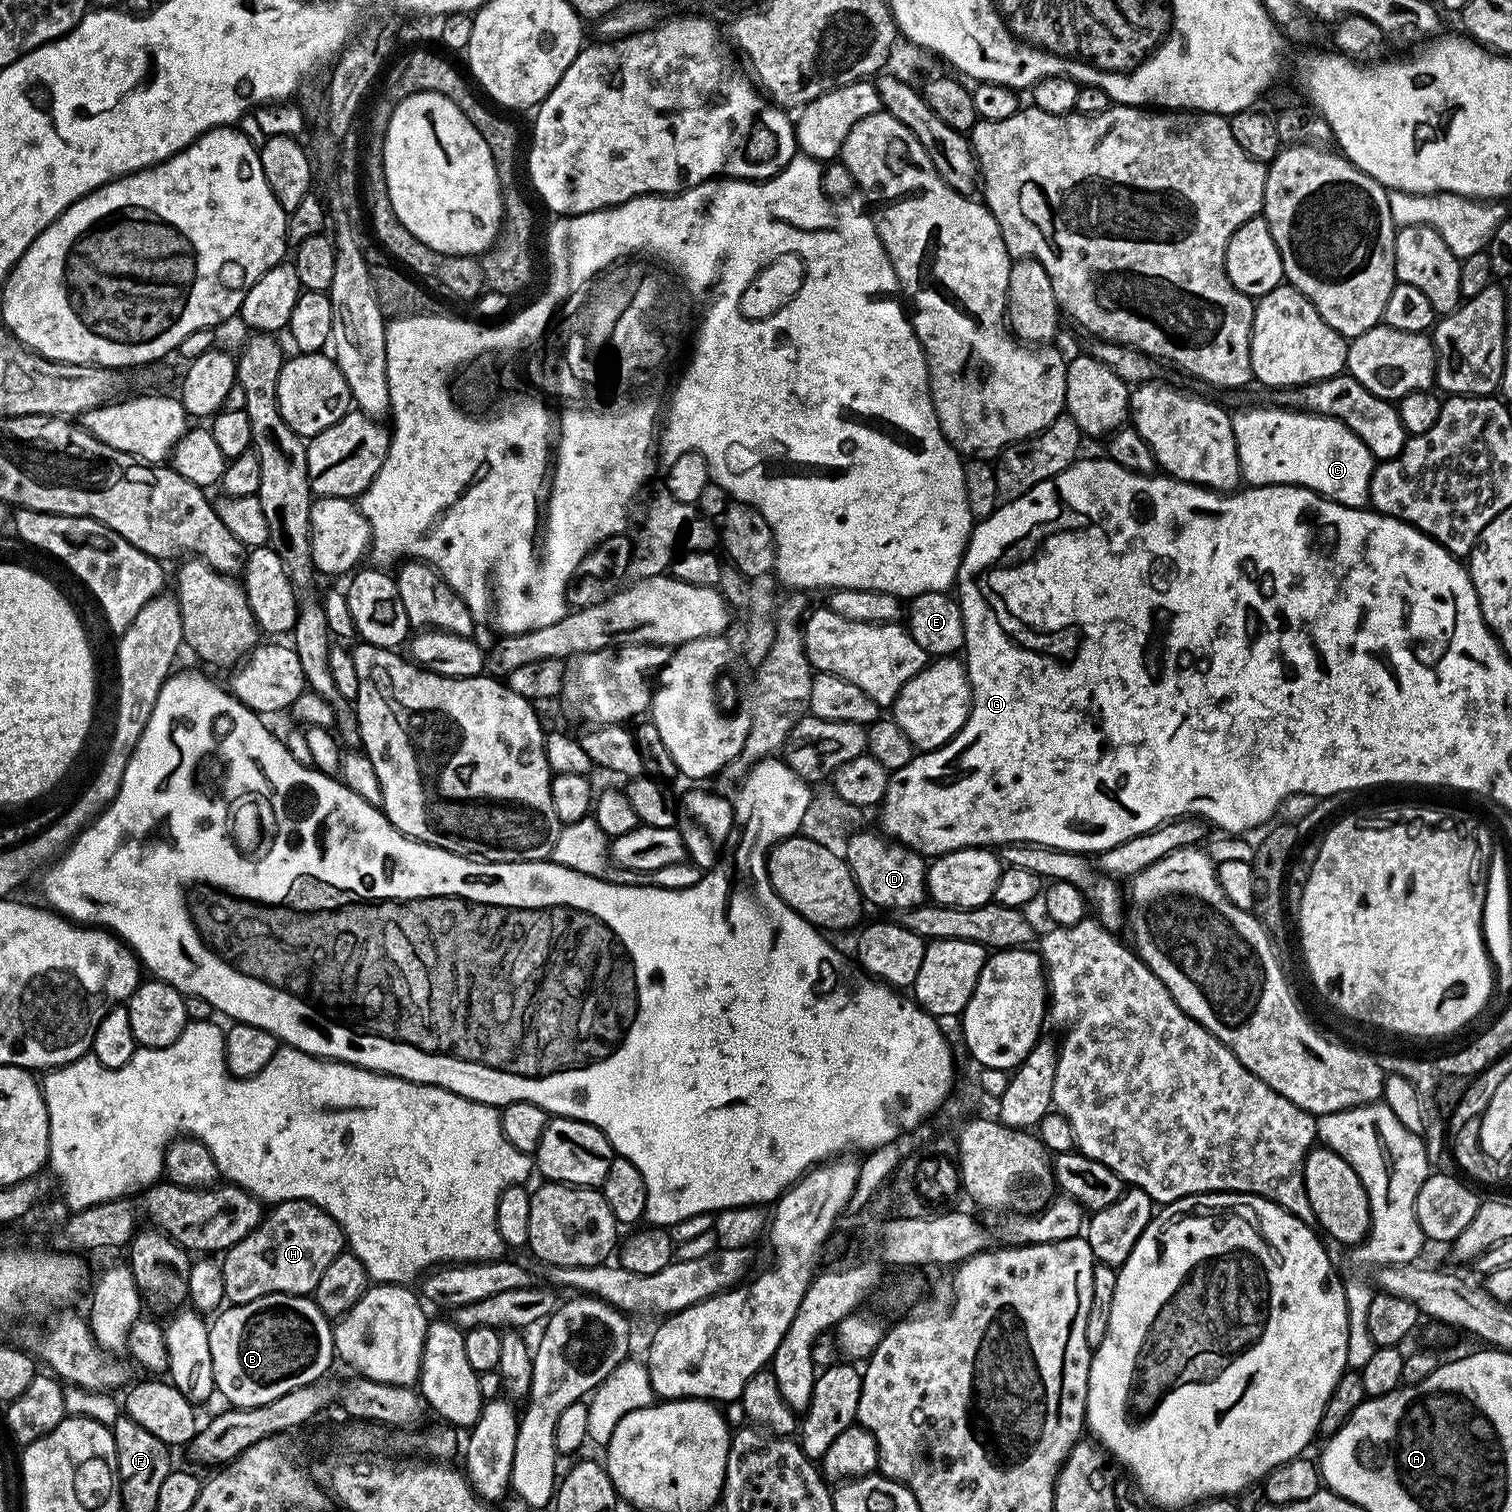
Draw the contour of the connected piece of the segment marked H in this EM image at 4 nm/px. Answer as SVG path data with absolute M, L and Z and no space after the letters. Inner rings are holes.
M281 1200L273 1208L276 1209L273 1212L271 1209L251 1234L223 1253L224 1299L229 1305L254 1302L254 1298L262 1298L266 1294L308 1296L315 1293L318 1278L322 1278L326 1266L330 1266L330 1262L334 1262L334 1258L338 1258L338 1254L345 1251L344 1231L340 1229L338 1221L326 1214L326 1210L305 1200Z

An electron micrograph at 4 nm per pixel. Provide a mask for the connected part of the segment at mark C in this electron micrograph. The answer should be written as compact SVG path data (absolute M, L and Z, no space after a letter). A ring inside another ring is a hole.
M1283 406L1271 407L1248 408L1245 412L1232 416L1234 442L1243 483L1248 486L1295 484L1298 488L1309 488L1320 496L1327 496L1347 508L1364 508L1369 503L1372 471L1378 463L1376 457L1370 454L1366 442L1362 442L1362 438L1358 438L1354 430L1332 416L1320 416L1317 412L1301 412Z

